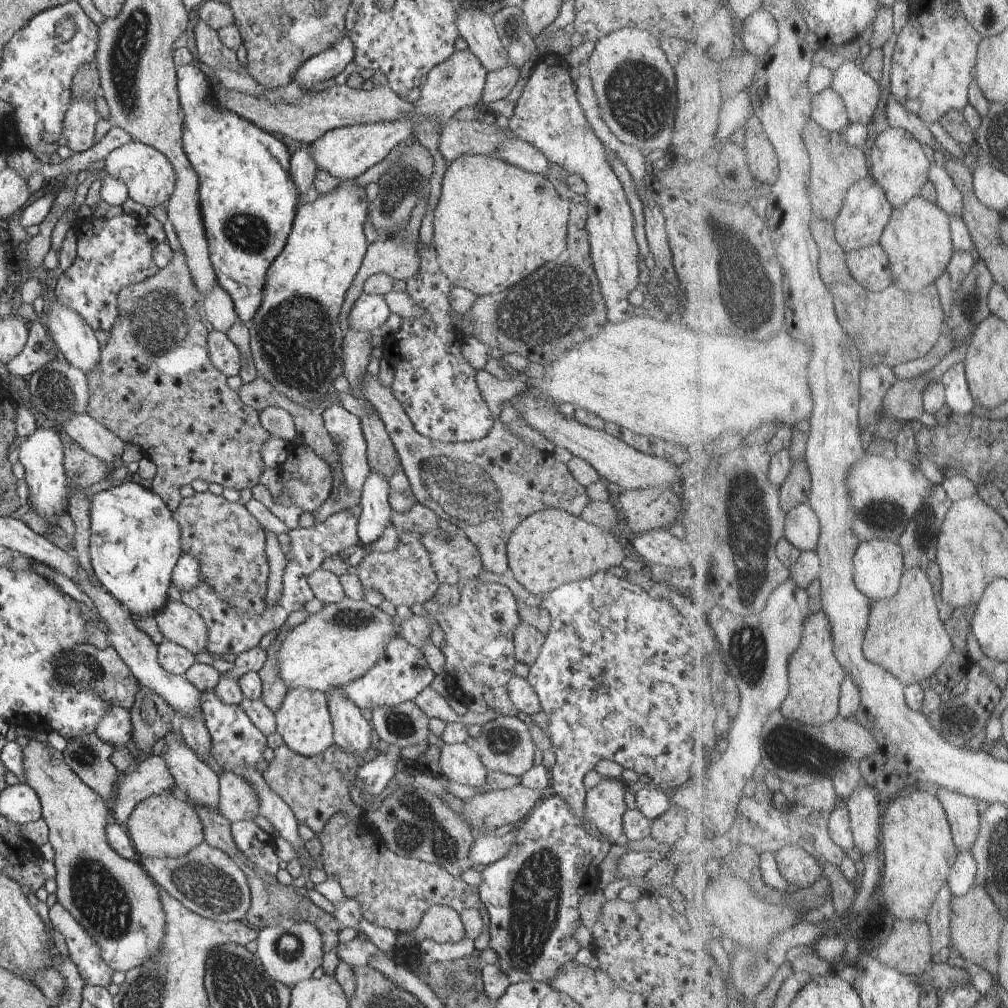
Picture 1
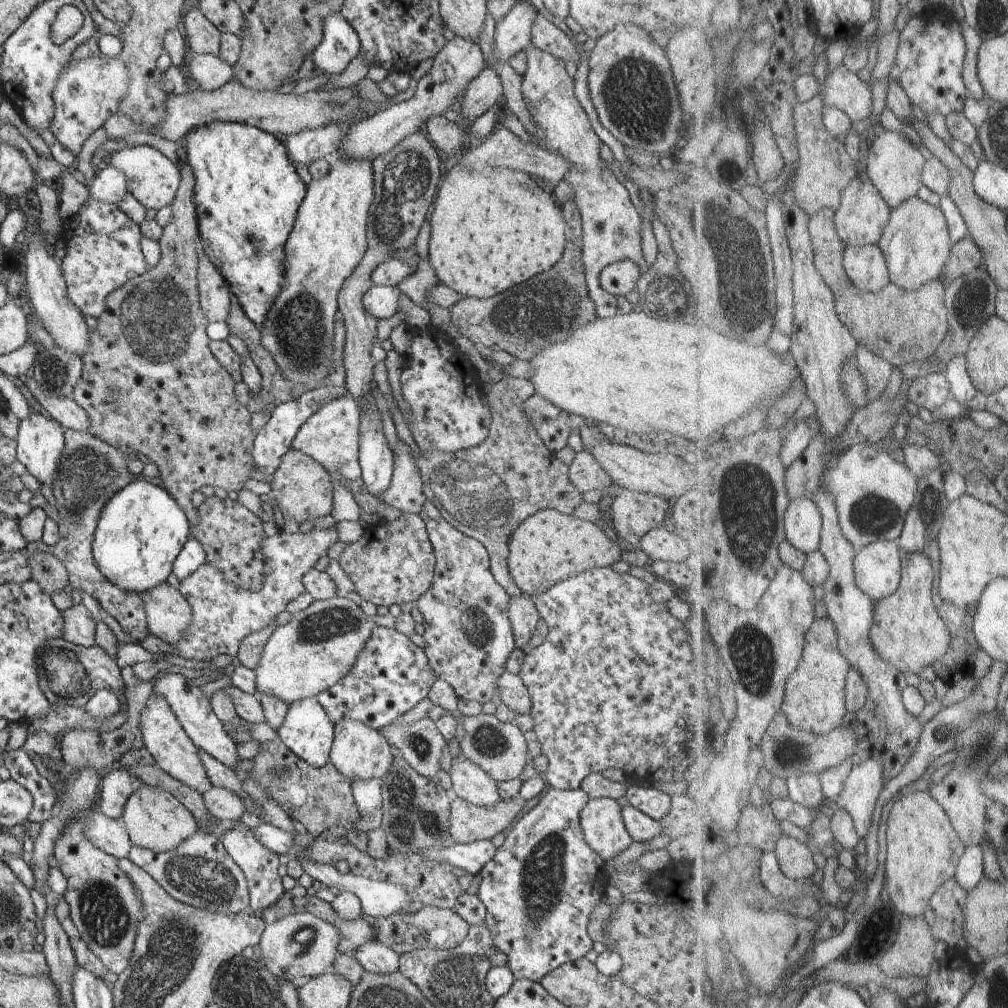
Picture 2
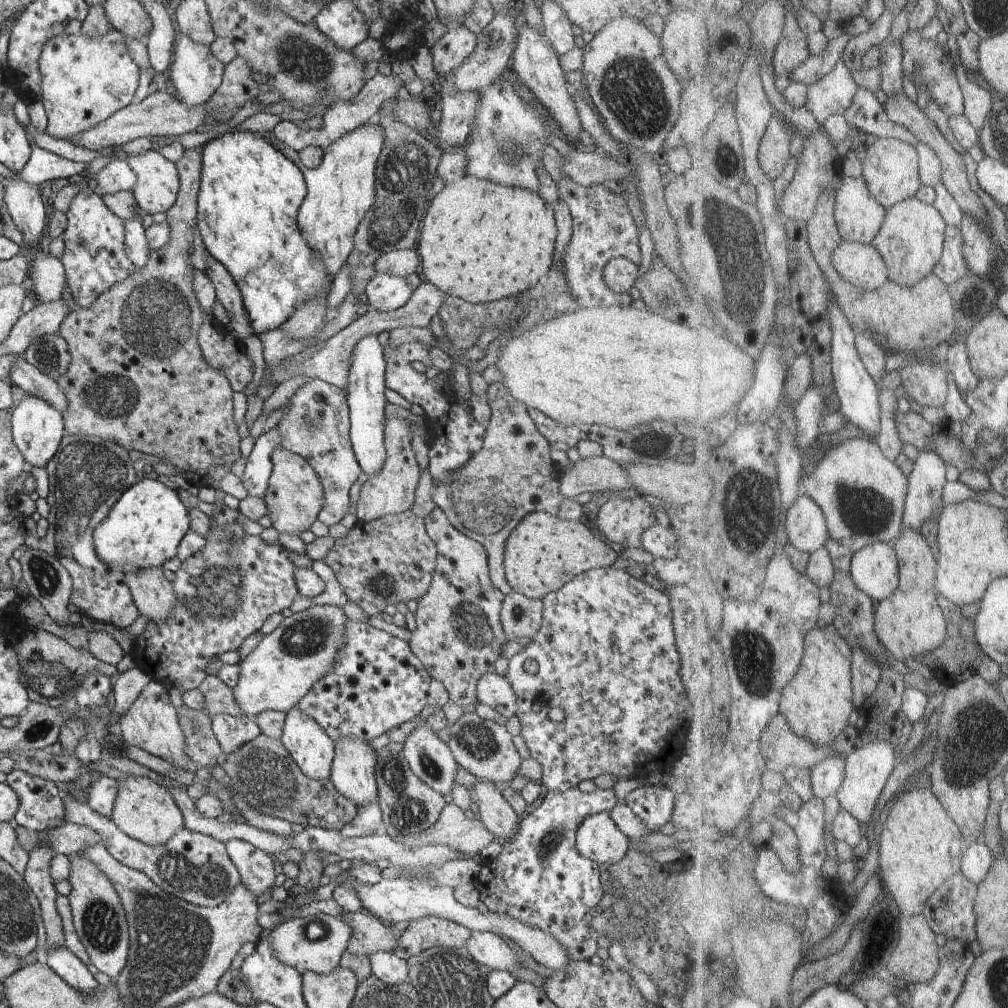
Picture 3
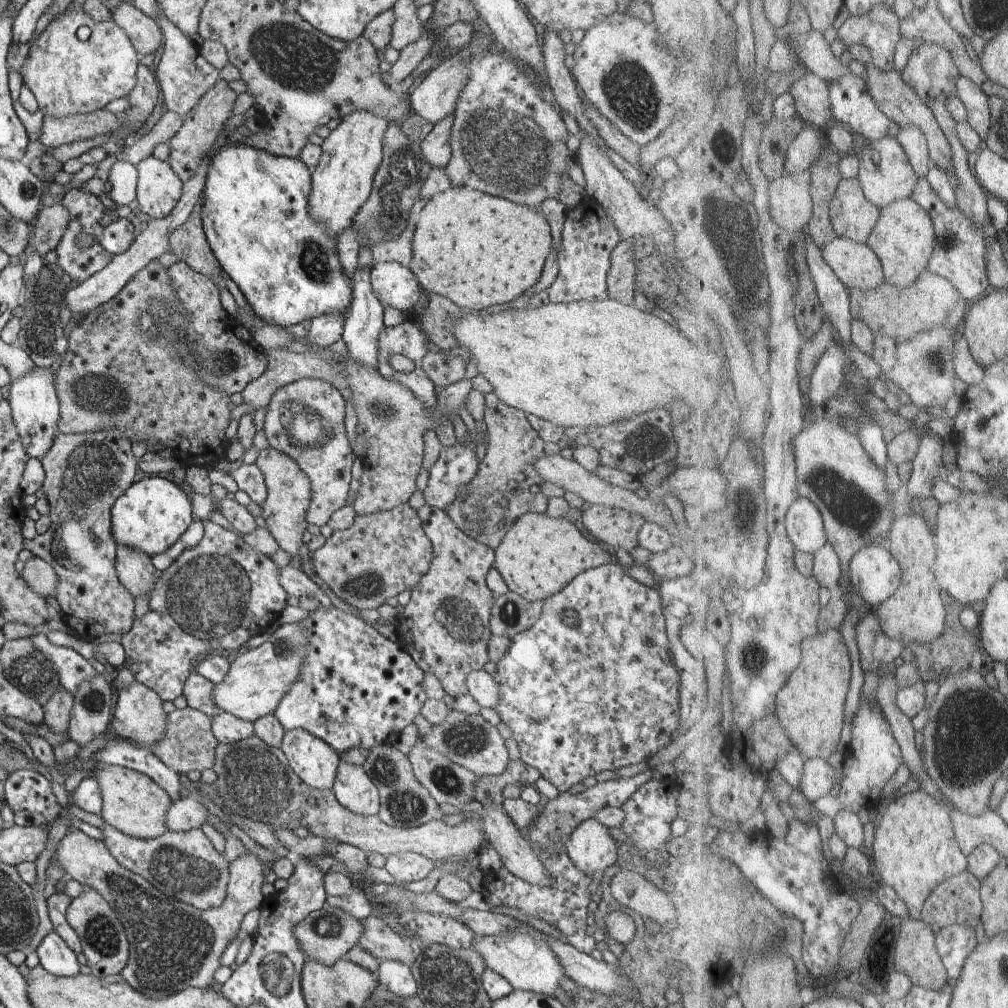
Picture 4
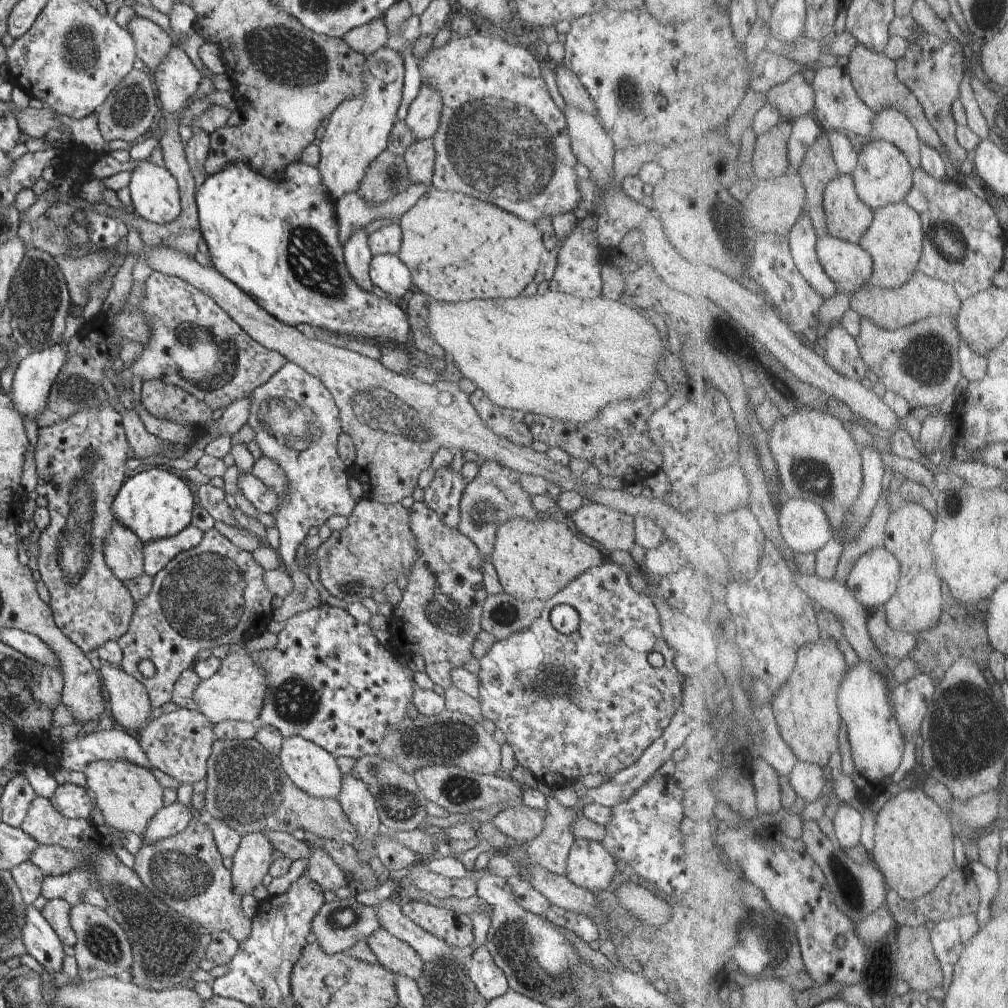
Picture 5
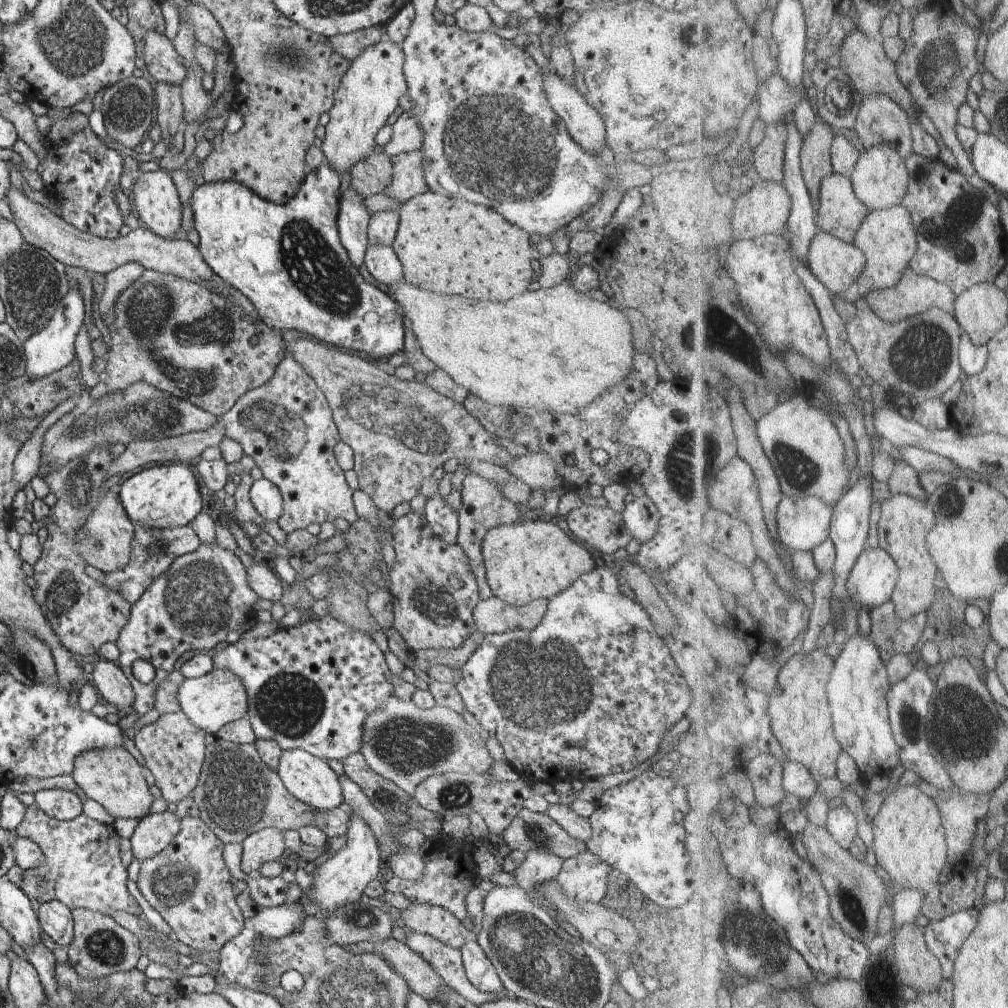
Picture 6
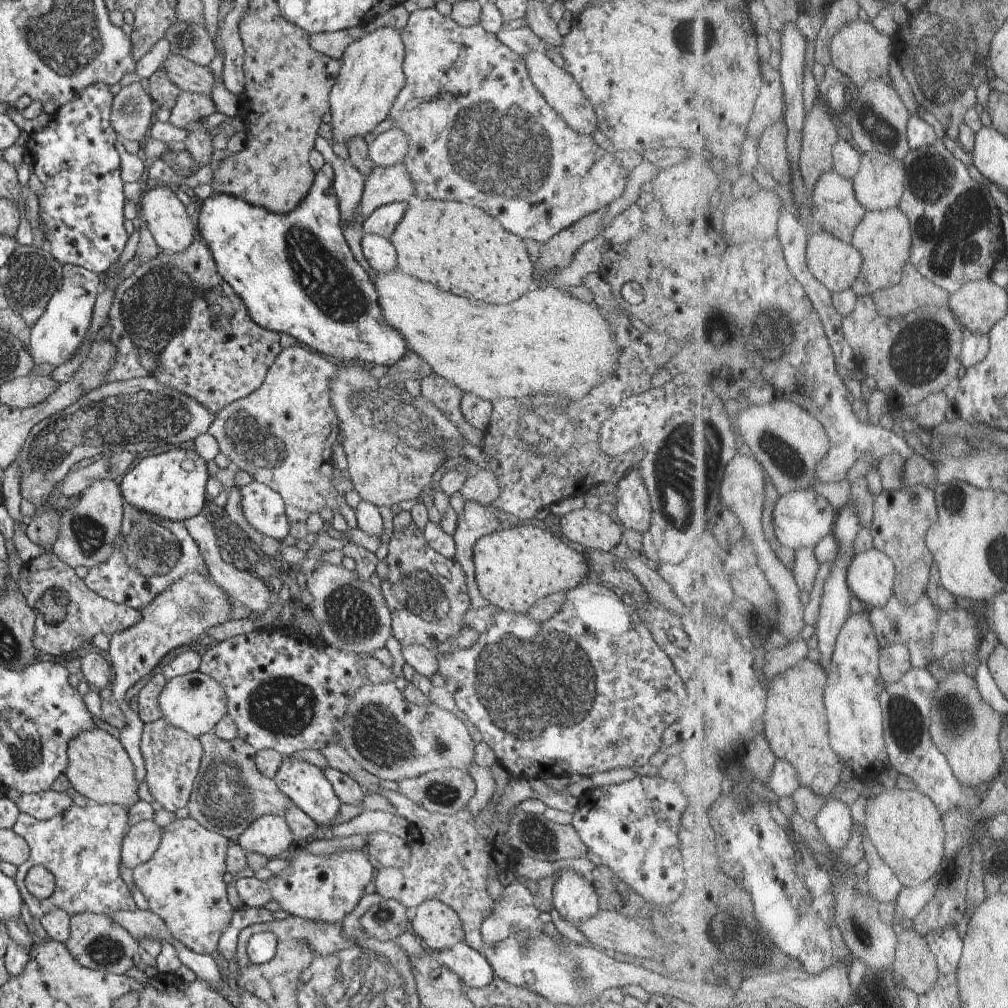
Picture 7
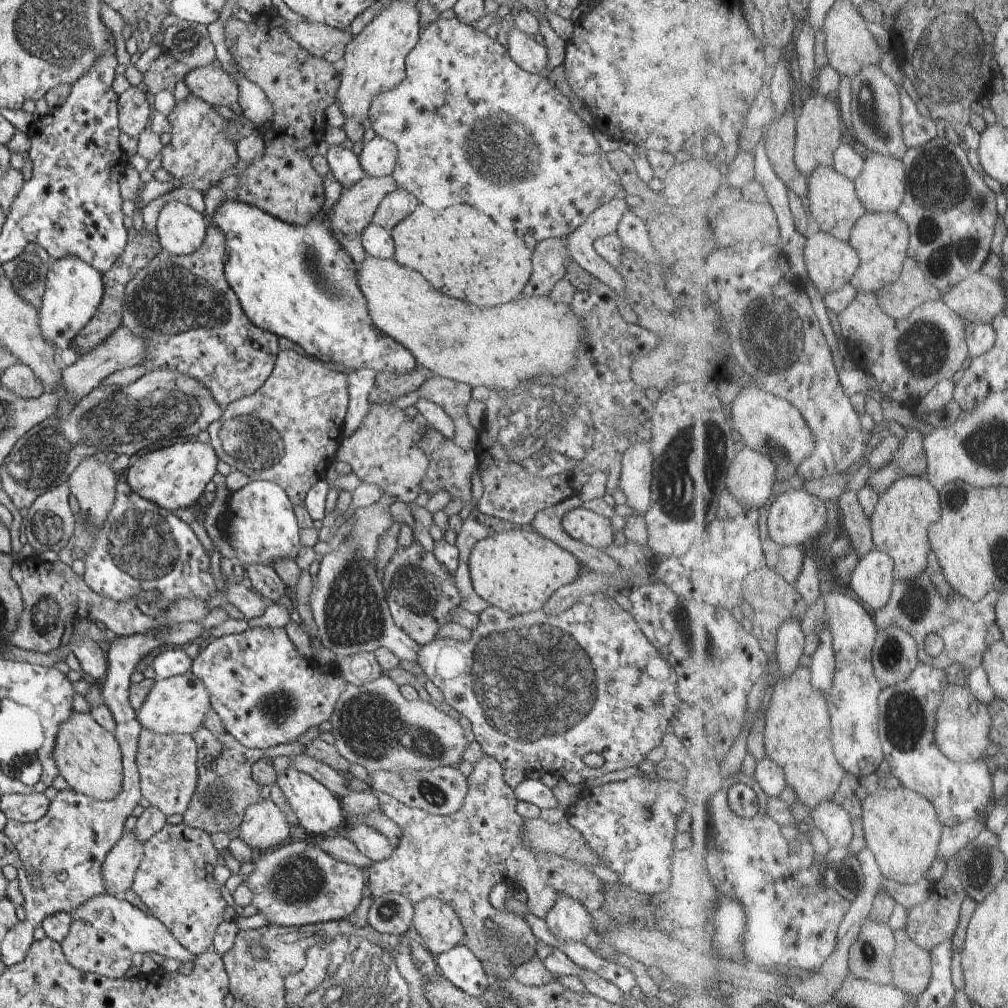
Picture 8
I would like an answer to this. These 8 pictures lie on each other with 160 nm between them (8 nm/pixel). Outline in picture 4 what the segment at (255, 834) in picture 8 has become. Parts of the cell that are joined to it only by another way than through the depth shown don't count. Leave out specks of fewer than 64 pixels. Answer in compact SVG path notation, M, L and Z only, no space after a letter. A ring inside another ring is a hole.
M73 828L60 841L50 865L52 863L58 863L67 872L67 876L78 880L80 884L95 888L110 904L112 910L115 910L120 924L123 924L130 945L127 966L122 972L124 980L140 994L158 1000L162 997L172 996L188 987L201 989L218 987L214 980L214 972L221 966L220 956L233 940L233 936L240 930L244 916L254 908L260 909L265 900L260 888L265 883L268 868L248 850L244 856L229 864L229 881L224 902L219 907L205 911L198 910L190 903L176 900L175 897L164 898L163 893L152 886L143 876L122 866L110 854L103 840L94 839L78 828Z

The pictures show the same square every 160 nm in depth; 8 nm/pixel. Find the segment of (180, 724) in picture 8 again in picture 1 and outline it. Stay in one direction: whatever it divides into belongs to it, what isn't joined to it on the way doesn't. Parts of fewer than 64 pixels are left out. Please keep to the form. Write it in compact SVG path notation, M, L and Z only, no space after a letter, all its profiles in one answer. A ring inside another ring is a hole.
M344 597L336 604L326 603L320 612L310 614L304 623L290 630L276 654L279 664L277 671L288 689L300 687L327 694L334 687L343 687L367 673L381 657L385 656L388 643L398 636L401 636L400 626L386 612L379 607L373 607L364 599Z

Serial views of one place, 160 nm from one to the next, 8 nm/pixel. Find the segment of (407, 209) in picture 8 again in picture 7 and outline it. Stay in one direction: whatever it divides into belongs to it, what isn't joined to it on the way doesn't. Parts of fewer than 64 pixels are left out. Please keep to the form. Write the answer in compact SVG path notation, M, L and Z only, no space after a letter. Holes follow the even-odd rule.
M395 202L377 208L368 218L366 218L366 221L363 222L362 228L364 234L377 234L389 240L394 229L402 220L407 206L408 203Z

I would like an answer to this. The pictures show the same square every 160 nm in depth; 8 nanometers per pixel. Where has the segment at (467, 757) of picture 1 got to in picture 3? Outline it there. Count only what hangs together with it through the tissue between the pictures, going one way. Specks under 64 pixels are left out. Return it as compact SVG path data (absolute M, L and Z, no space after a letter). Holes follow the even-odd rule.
M484 779L469 788L477 818L498 842L510 840L517 829L516 811L508 805L494 784Z

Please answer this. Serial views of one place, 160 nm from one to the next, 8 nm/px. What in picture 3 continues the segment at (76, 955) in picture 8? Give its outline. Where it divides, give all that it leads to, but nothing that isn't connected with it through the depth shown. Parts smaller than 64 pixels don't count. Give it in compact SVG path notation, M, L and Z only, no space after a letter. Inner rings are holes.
M80 852L73 853L69 860L72 866L68 878L72 885L69 904L77 936L88 952L90 963L110 978L117 979L123 972L129 952L128 918L120 896L112 888L108 876L104 876L92 860L84 858Z

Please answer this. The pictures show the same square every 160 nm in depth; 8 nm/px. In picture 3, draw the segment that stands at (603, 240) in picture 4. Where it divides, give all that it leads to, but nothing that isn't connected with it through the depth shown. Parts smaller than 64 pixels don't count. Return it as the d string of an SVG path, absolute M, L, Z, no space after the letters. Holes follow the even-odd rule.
M568 176L563 177L557 182L557 188L559 190L559 198L568 204L573 218L573 233L571 235L571 241L565 248L563 258L565 279L567 280L573 299L579 304L580 308L586 307L587 309L602 306L608 307L612 303L617 305L617 307L630 306L633 300L630 292L614 294L606 286L603 277L604 266L613 258L631 256L634 261L640 260L640 247L638 247L639 230L636 223L634 223L634 218L628 208L627 200L618 192L614 192L611 189L606 190L606 186L602 183L594 183L586 187L572 181Z

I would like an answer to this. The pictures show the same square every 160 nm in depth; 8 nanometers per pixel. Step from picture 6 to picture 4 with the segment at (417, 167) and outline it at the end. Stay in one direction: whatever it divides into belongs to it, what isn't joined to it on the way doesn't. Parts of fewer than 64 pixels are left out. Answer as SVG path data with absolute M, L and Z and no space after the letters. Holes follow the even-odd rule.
M454 114L433 124L432 130L421 142L422 154L431 164L431 168L445 167L451 159L451 132Z

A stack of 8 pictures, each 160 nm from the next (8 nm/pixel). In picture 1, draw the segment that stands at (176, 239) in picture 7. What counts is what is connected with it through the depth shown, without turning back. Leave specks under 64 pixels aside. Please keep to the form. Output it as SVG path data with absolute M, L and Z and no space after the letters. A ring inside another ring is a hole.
M132 140L110 152L104 164L108 175L112 175L126 185L129 198L147 209L166 204L174 190L176 175L172 163L165 154L152 145Z

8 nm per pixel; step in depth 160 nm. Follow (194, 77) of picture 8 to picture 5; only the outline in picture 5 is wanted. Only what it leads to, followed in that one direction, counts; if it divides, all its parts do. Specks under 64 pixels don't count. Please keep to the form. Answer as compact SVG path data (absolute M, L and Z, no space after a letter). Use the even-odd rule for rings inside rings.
M146 17L132 18L126 28L134 39L137 57L146 64L147 70L155 70L174 41L158 24Z

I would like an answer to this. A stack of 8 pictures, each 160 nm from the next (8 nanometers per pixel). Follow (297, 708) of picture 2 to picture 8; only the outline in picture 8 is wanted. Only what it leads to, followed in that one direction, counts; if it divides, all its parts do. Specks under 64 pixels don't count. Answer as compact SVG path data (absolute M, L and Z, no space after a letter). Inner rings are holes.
M294 766L278 772L276 784L281 788L284 796L289 800L290 807L296 813L299 824L307 833L315 834L318 838L328 830L338 828L342 821L348 820L344 813L341 799L328 790L319 780Z

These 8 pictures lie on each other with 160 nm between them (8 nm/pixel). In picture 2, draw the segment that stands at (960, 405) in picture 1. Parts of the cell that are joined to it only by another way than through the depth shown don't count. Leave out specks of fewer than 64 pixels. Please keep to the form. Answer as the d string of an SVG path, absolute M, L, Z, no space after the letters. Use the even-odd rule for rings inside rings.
M968 355L954 358L945 373L951 380L953 398L958 400L961 405L969 403L981 393L976 381L972 378Z

